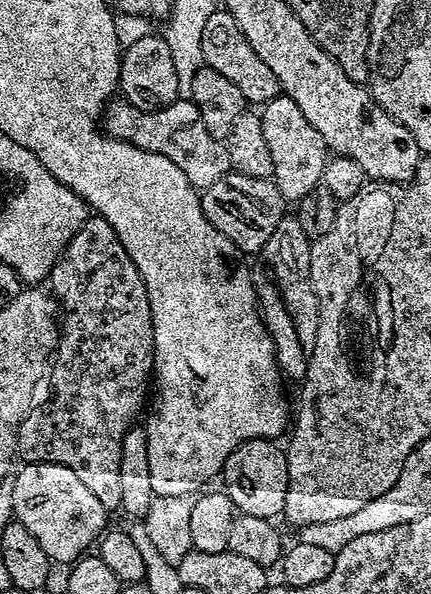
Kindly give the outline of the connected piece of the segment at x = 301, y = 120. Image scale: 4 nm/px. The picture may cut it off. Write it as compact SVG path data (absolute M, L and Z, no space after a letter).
M280 93L278 98L262 103L261 117L265 128L265 140L269 140L269 148L273 152L273 181L288 203L297 204L313 188L323 181L323 173L327 167L329 147L327 141L305 120L305 112L297 108L297 104L287 94Z

